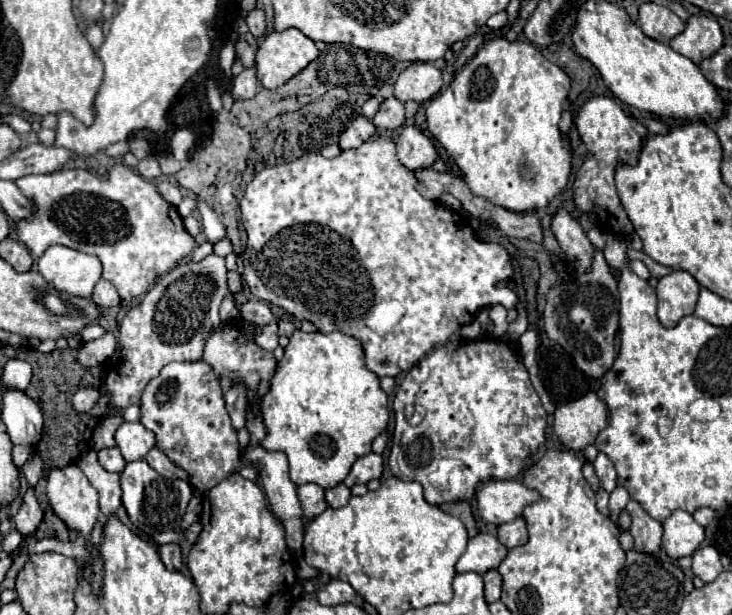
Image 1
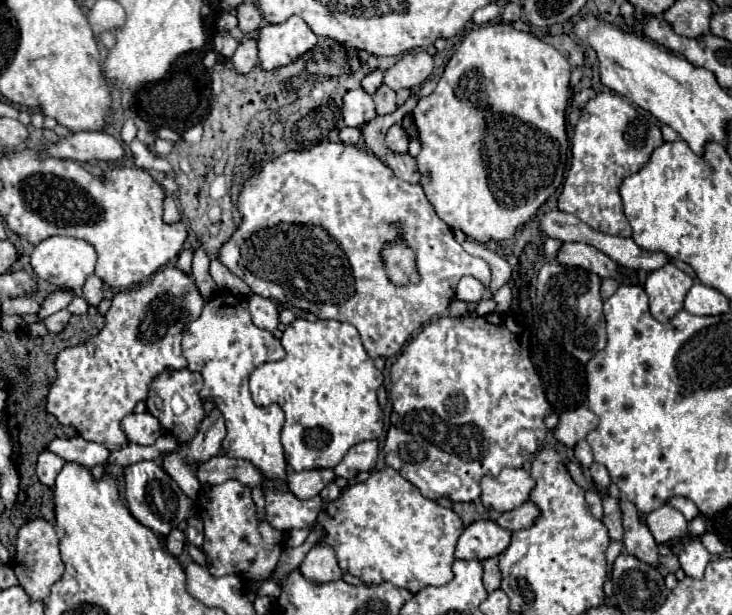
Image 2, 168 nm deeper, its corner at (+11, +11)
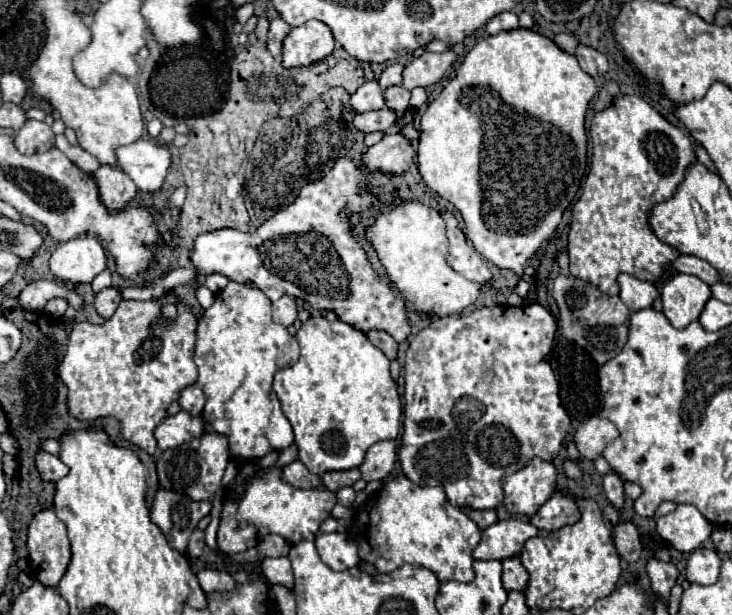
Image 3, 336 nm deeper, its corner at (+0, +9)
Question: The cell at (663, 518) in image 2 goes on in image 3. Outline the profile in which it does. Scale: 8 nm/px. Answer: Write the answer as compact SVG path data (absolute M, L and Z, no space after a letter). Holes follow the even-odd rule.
M679 504L671 514L657 518L657 532L679 552L693 552L711 536L711 522L691 504Z

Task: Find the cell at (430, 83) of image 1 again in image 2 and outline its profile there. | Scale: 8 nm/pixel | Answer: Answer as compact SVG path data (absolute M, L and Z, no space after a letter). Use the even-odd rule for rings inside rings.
M414 50L404 54L392 68L384 74L384 84L392 90L414 88L430 78L434 70L434 56L424 50Z

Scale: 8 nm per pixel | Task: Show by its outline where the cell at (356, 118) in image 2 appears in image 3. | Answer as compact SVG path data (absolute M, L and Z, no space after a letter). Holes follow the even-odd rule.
M377 80L365 82L363 86L357 88L355 94L351 94L351 110L355 110L357 114L363 114L363 112L385 108L385 98L381 92L383 90L379 88Z

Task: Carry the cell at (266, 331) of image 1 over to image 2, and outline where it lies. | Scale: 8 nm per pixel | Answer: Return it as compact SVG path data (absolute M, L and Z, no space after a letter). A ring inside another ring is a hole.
M252 294L248 298L248 304L250 304L252 320L254 320L254 324L258 328L264 328L264 330L270 330L270 332L274 332L278 328L278 324L280 324L278 308L276 308L276 304L272 300Z

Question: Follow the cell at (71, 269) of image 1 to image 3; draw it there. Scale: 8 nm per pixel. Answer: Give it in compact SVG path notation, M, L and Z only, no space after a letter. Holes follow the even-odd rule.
M73 238L55 248L49 260L51 274L61 282L91 282L107 268L107 256L97 238Z

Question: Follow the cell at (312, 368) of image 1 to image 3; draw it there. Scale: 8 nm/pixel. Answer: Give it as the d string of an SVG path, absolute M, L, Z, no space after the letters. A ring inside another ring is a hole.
M311 316L297 332L297 342L301 356L297 364L277 370L273 378L273 390L281 400L283 414L293 426L295 444L299 450L299 460L313 474L325 474L327 470L351 470L363 462L363 456L369 446L381 440L395 440L401 428L401 400L397 384L389 374L387 356L375 348L369 338L345 324L345 322L327 322L323 316Z

